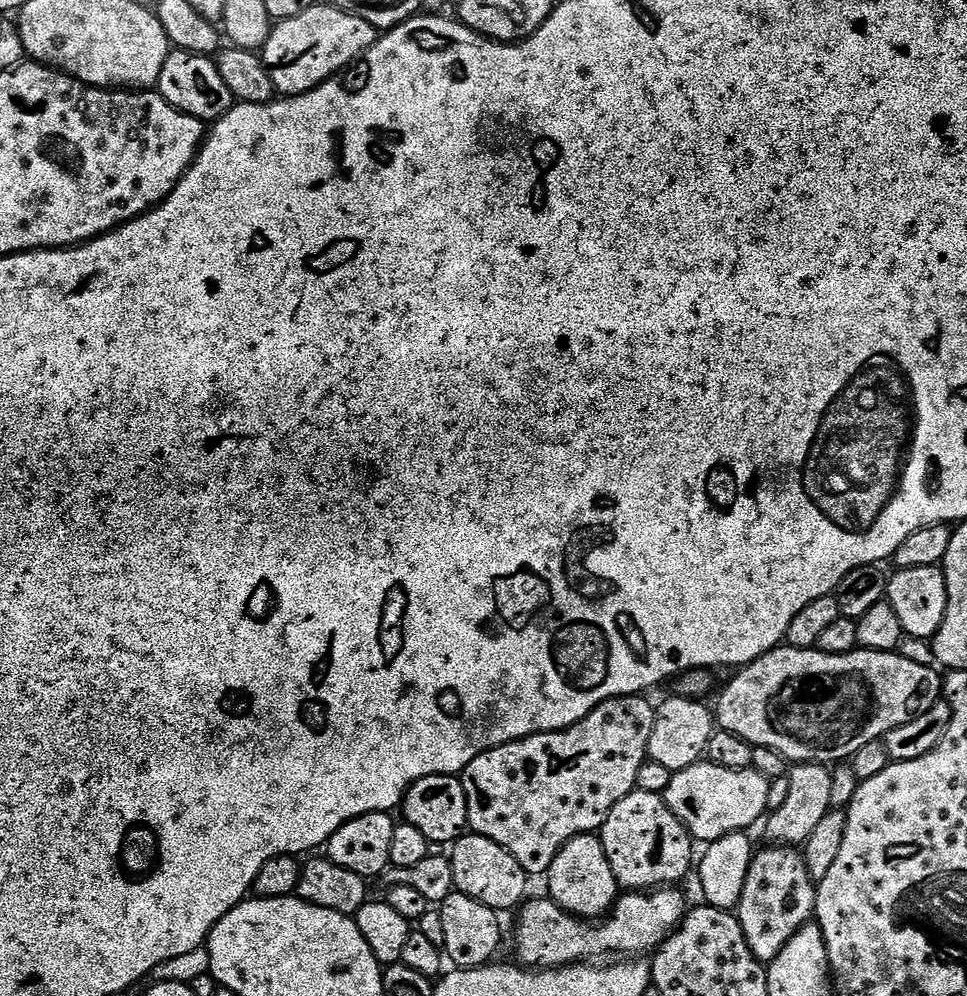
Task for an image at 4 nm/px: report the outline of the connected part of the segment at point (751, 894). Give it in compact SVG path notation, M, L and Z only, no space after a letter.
M767 846L755 853L750 862L750 870L746 874L746 886L742 890L738 915L740 925L746 934L746 942L750 950L761 962L771 962L786 946L786 942L803 924L813 919L816 910L816 884L806 870L803 855L792 846Z

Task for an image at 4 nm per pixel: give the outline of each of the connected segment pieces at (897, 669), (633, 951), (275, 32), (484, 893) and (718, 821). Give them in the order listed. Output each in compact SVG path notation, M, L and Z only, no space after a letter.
M781 646L771 648L764 656L759 656L753 664L745 664L735 673L736 676L724 688L724 693L720 696L720 701L714 704L714 720L723 731L734 734L742 738L753 748L769 748L778 754L782 754L792 764L823 764L825 766L835 765L837 762L851 761L852 755L862 746L870 742L880 740L887 732L910 722L918 714L930 710L941 699L942 696L942 676L936 673L937 669L931 663L919 664L916 660L911 660L908 656L900 656L899 651L894 652L871 652L869 648L860 648L854 652L846 654L826 654L819 648L790 648Z
M665 886L655 890L629 891L617 899L612 911L599 923L573 916L565 908L559 908L551 898L529 899L519 909L520 917L516 920L515 959L529 969L539 970L592 962L597 959L595 956L608 956L611 952L624 952L620 954L628 958L644 954L640 952L651 953L675 932L686 915L684 896L678 889L676 886Z
M318 2L310 10L298 14L298 18L281 20L272 29L262 49L262 59L270 74L270 82L276 87L281 97L300 96L304 92L314 90L324 80L343 72L345 68L356 63L364 51L378 39L378 29L370 26L366 18L358 18L354 14L346 14L333 8L331 3Z
M465 834L451 845L450 859L455 891L474 898L474 902L482 902L482 906L490 906L497 914L519 909L525 903L530 877L518 866L518 858L498 846L498 842L485 836Z
M701 762L692 764L681 772L673 772L670 786L662 795L670 811L685 825L693 841L711 842L731 832L743 832L751 829L751 824L759 822L760 815L762 815L762 820L762 817L768 812L769 783L770 781L753 767L727 768L724 765Z

